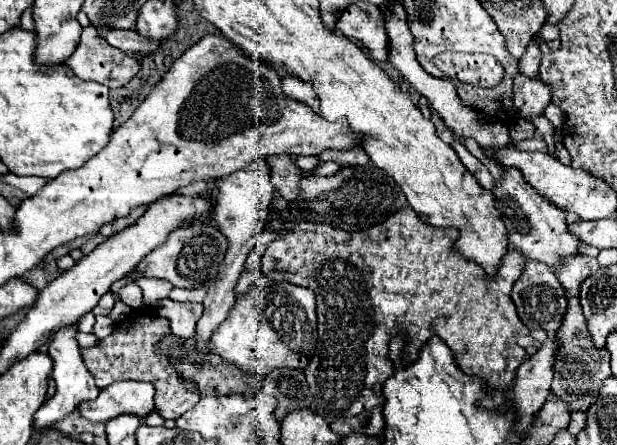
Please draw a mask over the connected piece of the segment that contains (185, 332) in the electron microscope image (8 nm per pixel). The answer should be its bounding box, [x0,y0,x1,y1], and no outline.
[155,298,203,338]

